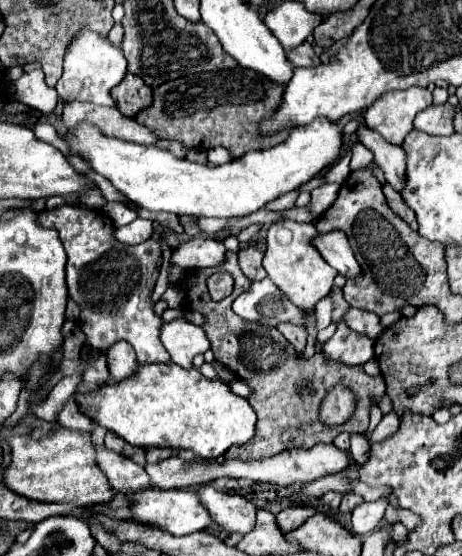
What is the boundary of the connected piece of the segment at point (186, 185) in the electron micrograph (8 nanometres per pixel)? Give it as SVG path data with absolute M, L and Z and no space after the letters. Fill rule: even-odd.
M316 117L316 121L312 121L306 127L294 129L286 141L282 141L270 149L250 151L250 153L242 155L240 159L234 159L232 163L214 167L214 165L190 163L188 159L178 159L178 157L170 155L168 151L158 149L154 145L138 145L138 143L128 143L122 139L106 137L90 121L80 121L78 125L74 125L74 129L68 129L62 135L62 139L68 143L72 155L82 157L94 173L106 177L122 195L132 199L136 205L150 209L150 211L168 211L168 213L176 213L176 215L194 215L194 217L244 217L244 215L250 215L250 213L262 209L266 203L298 189L300 185L304 185L312 177L316 177L318 173L322 173L324 169L334 165L334 161L338 161L338 157L340 157L342 137L344 137L344 131L338 123L334 123L326 117Z

